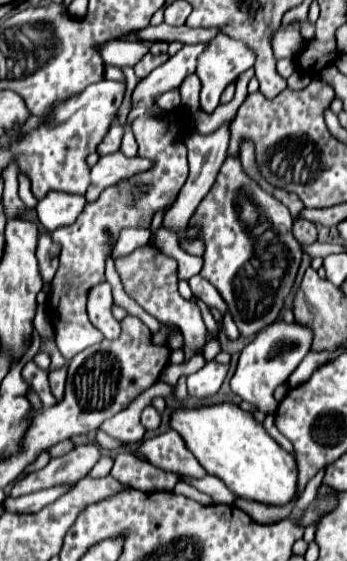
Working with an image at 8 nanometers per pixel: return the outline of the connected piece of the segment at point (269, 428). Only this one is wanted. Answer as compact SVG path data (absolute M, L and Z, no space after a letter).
M267 415L265 423L263 423L265 431L267 431L267 433L269 433L269 435L271 435L271 437L273 437L273 439L275 439L275 441L285 449L285 451L293 451L293 449L291 449L291 443L289 443L289 441L287 441L279 431L277 431L277 427L275 427L273 423L275 423L275 421L273 421L273 415Z

